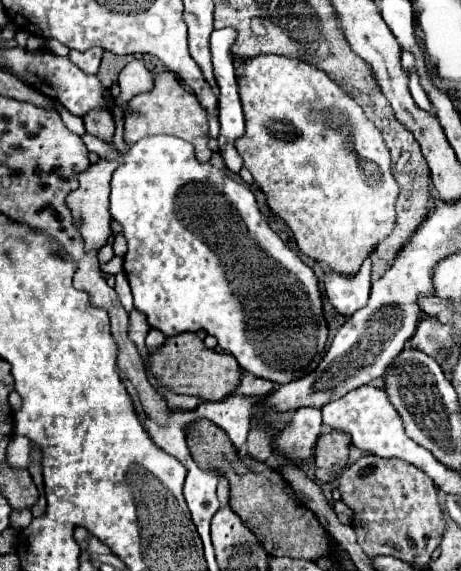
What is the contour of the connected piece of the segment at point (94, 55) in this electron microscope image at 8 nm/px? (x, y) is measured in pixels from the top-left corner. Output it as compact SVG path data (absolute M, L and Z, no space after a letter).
M91 48L89 52L77 52L77 50L71 50L69 60L71 60L75 66L79 66L85 74L97 74L101 56L103 56L103 50L101 50L101 48Z

